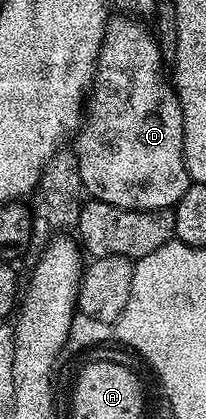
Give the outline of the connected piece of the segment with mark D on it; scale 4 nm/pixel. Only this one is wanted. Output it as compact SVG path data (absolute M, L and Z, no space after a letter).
M116 18L109 19L108 27L104 30L104 41L100 44L100 56L96 59L96 75L92 77L92 87L90 89L90 95L86 100L86 119L81 123L78 129L78 135L80 137L76 140L76 146L74 146L74 153L76 156L76 161L78 162L78 170L80 171L80 177L82 178L82 182L84 183L84 187L86 189L87 195L94 200L101 200L102 202L106 202L110 206L114 206L115 208L126 208L129 212L153 212L154 210L158 210L159 208L170 208L175 209L176 203L180 201L182 198L182 194L186 194L186 190L189 186L188 179L188 162L186 159L186 141L184 138L184 123L182 122L182 106L180 105L180 97L176 95L175 87L170 83L169 77L168 80L164 77L164 56L160 53L160 44L155 40L154 37L151 36L150 33L147 32L146 29L143 28L143 23L133 22L128 18L120 18L124 20L116 20Z

